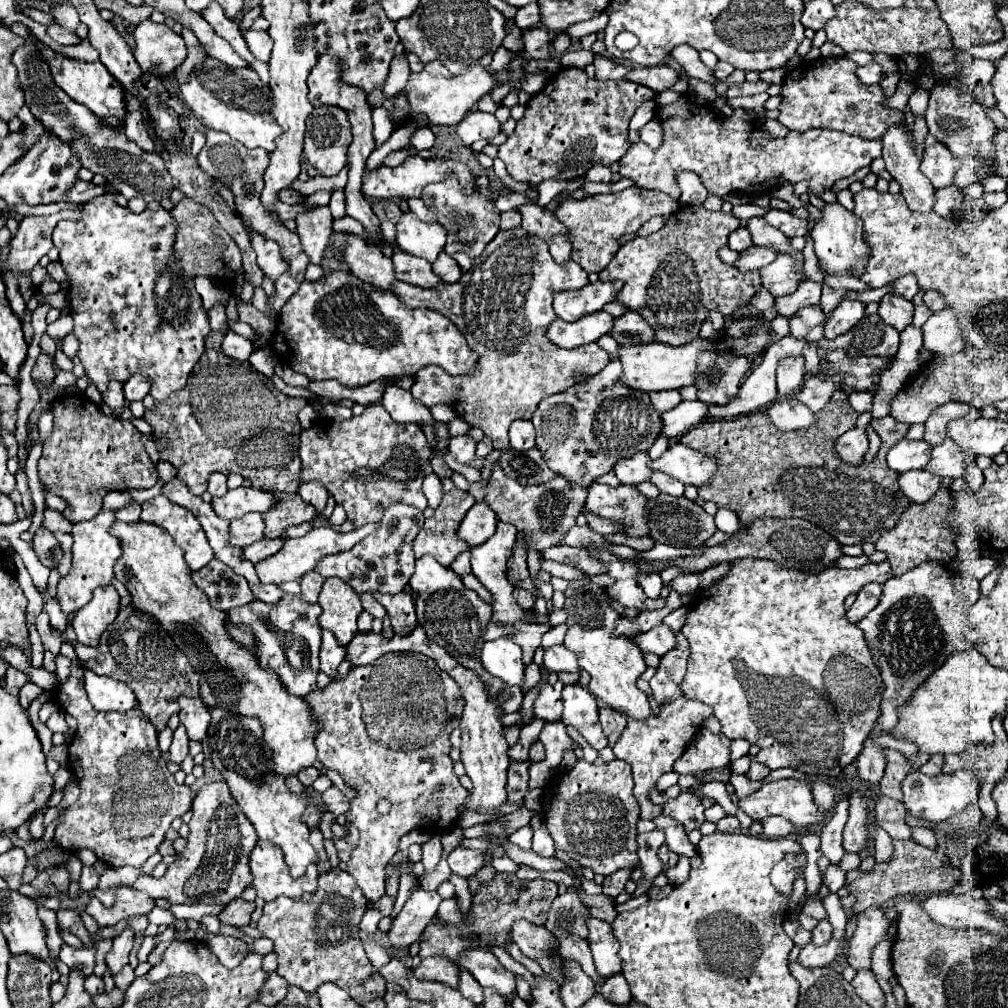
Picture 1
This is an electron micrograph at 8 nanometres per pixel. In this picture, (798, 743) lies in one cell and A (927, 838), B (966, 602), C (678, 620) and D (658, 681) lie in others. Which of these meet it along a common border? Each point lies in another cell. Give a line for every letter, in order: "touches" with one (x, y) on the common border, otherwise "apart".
A: apart
B: touches (882, 685)
C: touches (686, 618)
D: touches (688, 660)

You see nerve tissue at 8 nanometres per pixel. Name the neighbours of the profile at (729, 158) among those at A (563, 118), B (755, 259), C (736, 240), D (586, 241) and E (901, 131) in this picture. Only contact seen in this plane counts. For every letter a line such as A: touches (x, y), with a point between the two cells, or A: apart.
A: touches (625, 153)
B: apart
C: apart
D: touches (657, 190)
E: touches (882, 147)

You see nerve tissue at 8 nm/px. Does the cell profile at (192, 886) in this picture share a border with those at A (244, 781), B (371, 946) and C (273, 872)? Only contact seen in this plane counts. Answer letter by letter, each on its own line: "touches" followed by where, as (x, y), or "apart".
A: touches (240, 809)
B: apart
C: touches (249, 863)

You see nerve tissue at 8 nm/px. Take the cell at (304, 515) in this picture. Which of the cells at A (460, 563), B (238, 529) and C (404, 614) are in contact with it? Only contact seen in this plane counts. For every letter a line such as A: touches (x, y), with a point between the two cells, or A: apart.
A: apart
B: touches (263, 524)
C: apart

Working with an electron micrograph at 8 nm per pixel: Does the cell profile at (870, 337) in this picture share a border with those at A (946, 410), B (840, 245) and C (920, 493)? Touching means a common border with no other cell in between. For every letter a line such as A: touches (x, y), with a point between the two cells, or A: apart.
A: apart
B: apart
C: apart

